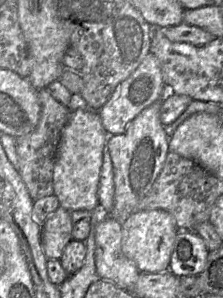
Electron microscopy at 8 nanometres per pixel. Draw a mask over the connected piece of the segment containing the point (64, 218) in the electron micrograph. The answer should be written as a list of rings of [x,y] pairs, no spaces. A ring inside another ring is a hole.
[[[62,206],[42,224],[42,247],[48,259],[60,259],[65,246],[73,239],[73,225],[70,211]]]

